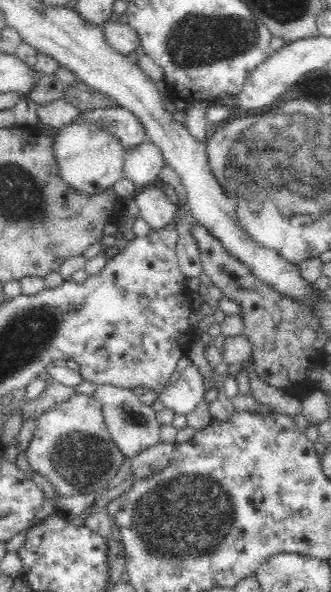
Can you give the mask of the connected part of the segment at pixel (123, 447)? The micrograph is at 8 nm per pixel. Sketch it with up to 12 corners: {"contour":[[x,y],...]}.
{"contour":[[131,389],[93,397],[124,457],[161,441],[154,409]]}

